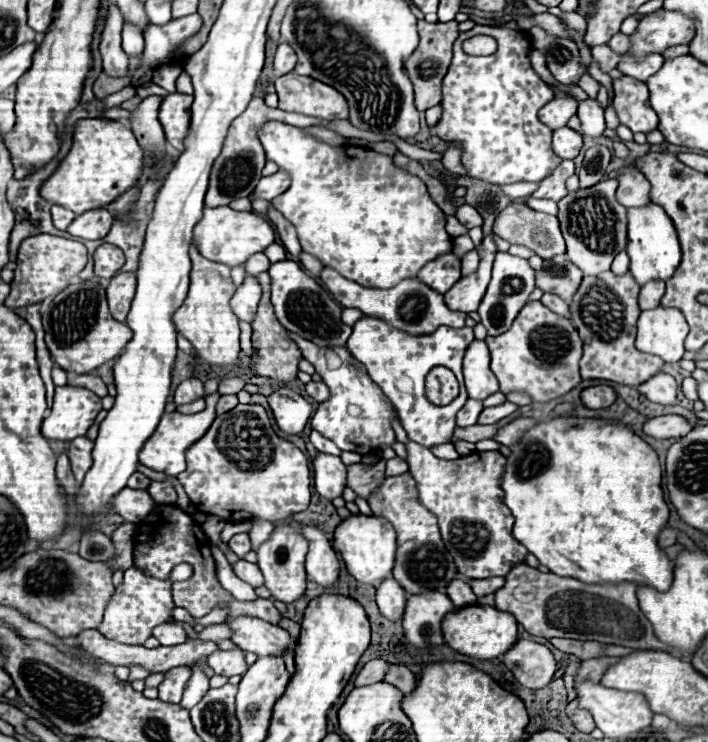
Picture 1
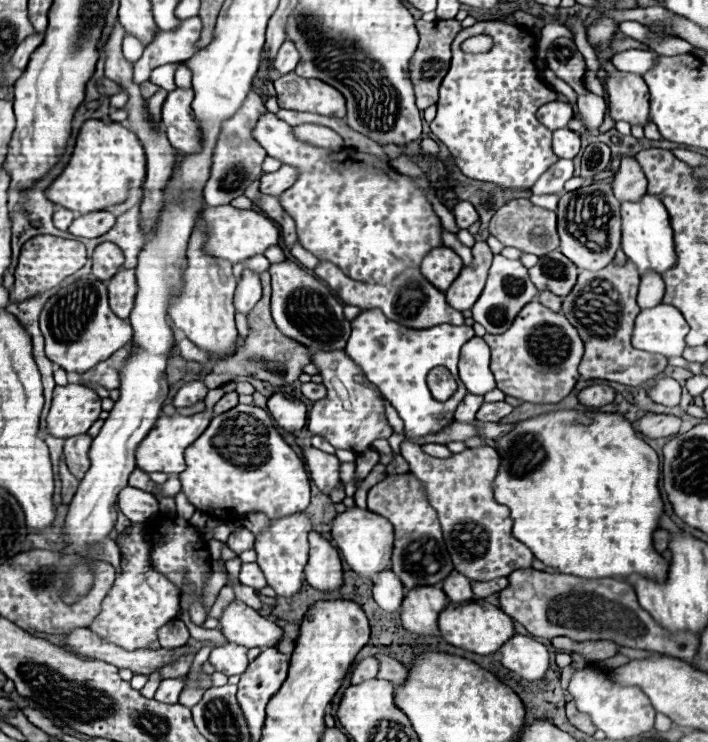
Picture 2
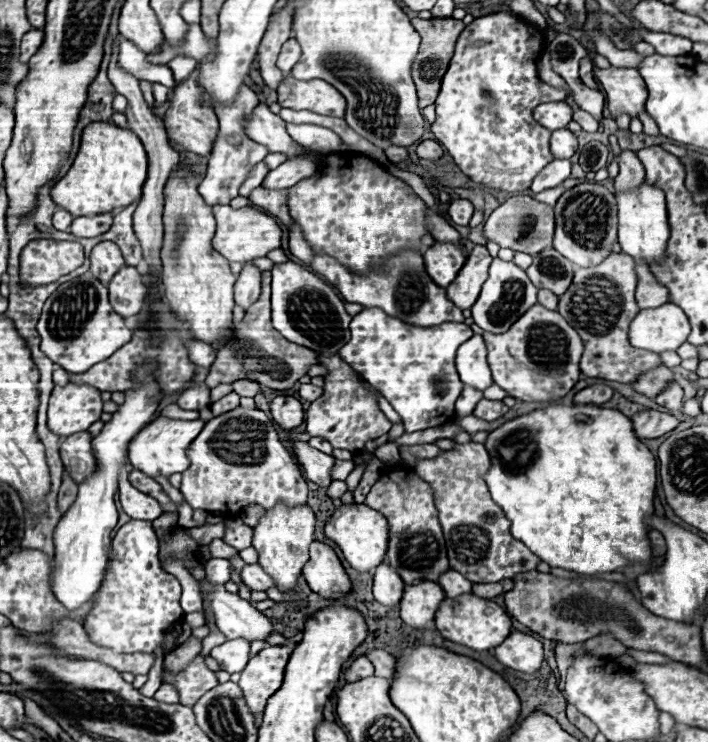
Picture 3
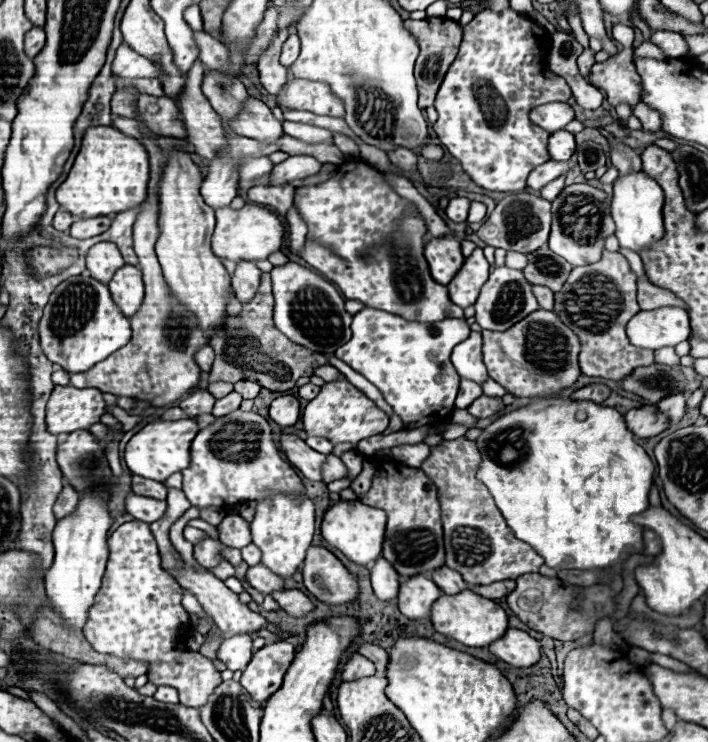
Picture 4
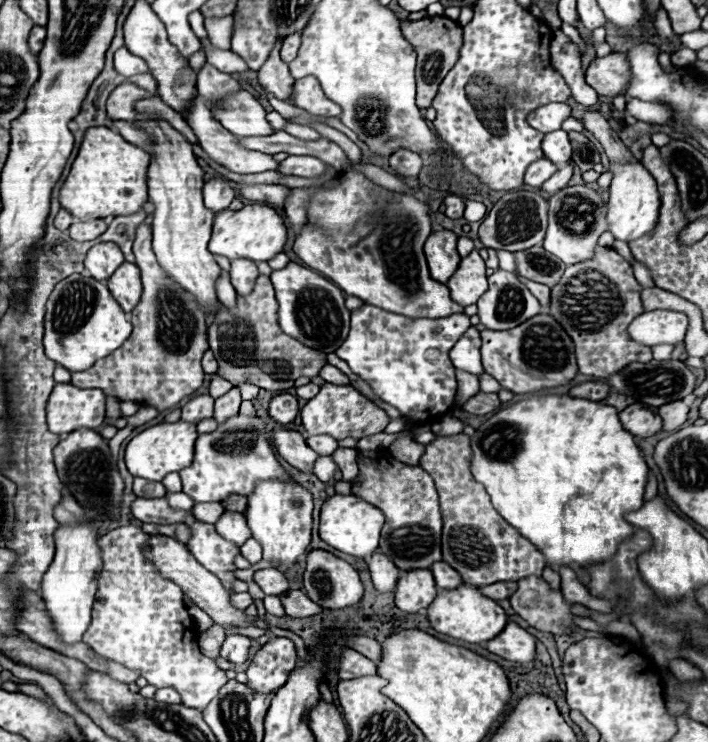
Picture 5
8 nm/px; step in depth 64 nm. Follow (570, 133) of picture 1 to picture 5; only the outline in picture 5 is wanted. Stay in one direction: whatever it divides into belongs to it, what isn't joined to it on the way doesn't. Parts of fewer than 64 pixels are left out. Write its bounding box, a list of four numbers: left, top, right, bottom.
[542,130,572,166]

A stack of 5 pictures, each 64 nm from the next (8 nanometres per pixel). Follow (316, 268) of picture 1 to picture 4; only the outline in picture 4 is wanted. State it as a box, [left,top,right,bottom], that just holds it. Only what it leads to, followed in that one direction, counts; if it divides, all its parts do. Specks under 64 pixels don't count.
[286,206,306,254]

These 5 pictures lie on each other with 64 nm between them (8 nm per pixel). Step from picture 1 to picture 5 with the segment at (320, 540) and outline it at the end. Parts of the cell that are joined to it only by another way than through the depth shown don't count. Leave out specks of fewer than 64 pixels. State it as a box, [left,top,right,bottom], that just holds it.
[304,550,364,610]

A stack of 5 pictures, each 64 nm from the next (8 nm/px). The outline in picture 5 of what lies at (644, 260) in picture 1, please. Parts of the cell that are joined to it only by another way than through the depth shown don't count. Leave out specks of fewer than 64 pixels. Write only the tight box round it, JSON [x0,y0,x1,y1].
[608,162,660,242]

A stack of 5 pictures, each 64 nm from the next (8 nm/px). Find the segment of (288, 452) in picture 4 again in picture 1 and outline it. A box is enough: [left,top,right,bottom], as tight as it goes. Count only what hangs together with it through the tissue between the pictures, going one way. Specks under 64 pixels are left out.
[312,454,346,500]

